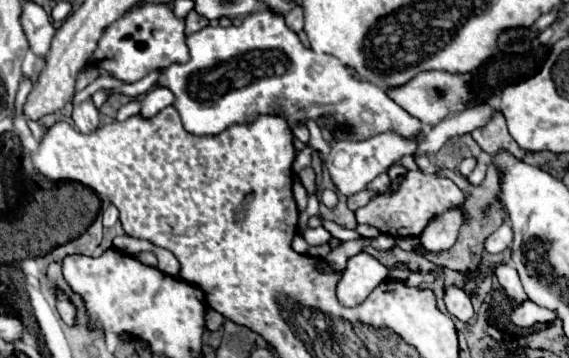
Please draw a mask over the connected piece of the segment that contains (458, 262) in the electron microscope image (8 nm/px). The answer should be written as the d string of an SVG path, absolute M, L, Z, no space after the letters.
M492 161L488 163L488 171L486 171L484 183L480 187L472 187L466 199L468 199L468 203L464 203L464 215L468 217L468 223L462 225L456 245L452 249L448 249L446 253L426 253L426 259L430 259L436 265L442 265L442 267L448 267L448 269L454 269L454 271L462 271L466 293L468 295L476 295L480 283L472 275L480 267L482 253L484 253L484 241L486 241L486 237L490 233L494 233L508 219L508 211L504 209L504 203L500 201L500 169L496 169L496 165L492 165Z

